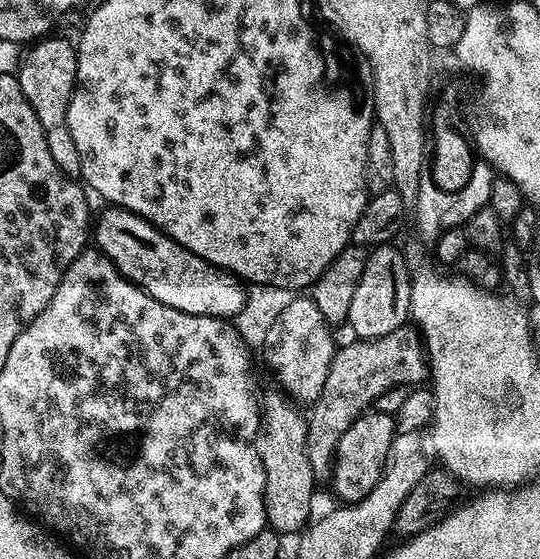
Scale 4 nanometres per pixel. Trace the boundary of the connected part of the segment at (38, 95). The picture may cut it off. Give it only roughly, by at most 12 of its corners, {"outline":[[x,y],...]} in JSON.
{"outline":[[50,34],[16,75],[56,166],[81,177],[68,130],[78,50]]}

